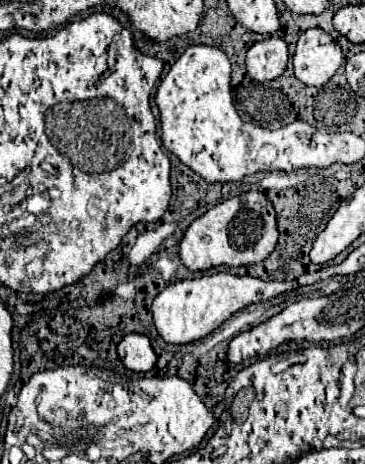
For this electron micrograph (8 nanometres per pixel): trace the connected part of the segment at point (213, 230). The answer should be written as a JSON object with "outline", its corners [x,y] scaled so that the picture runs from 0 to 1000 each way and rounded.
{"outline":[[[671,414],[611,431],[556,466],[534,470],[501,504],[490,526],[490,556],[529,586],[556,586],[589,573],[710,569],[748,543],[759,513],[764,496],[748,440],[715,414]]]}

